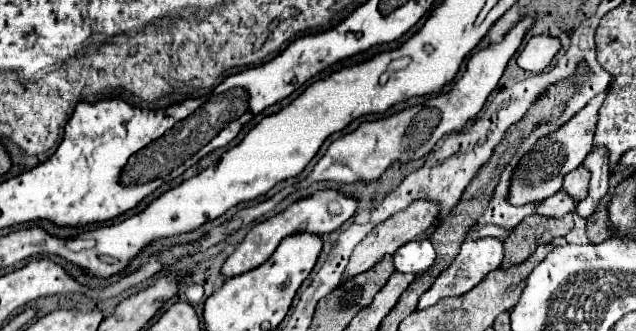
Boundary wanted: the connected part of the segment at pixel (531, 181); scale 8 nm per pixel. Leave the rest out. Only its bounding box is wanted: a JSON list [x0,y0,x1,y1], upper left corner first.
[507,93,607,205]

